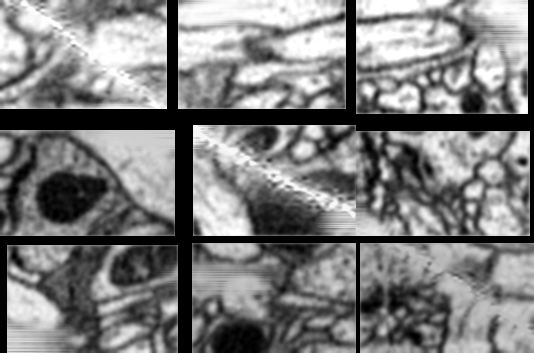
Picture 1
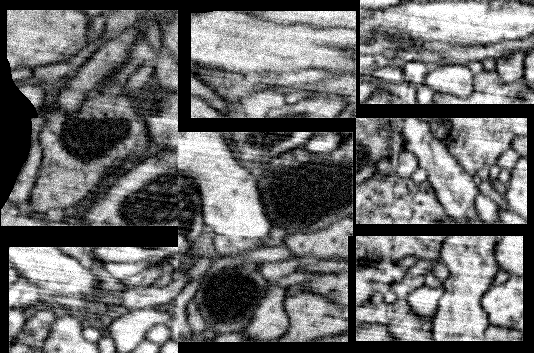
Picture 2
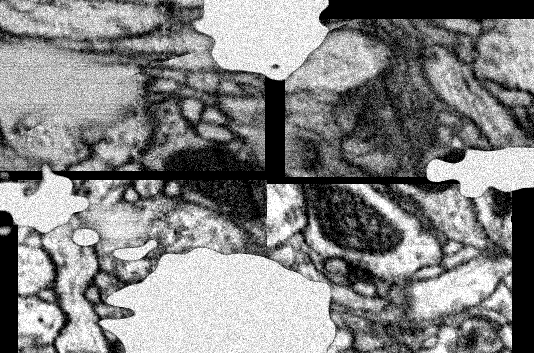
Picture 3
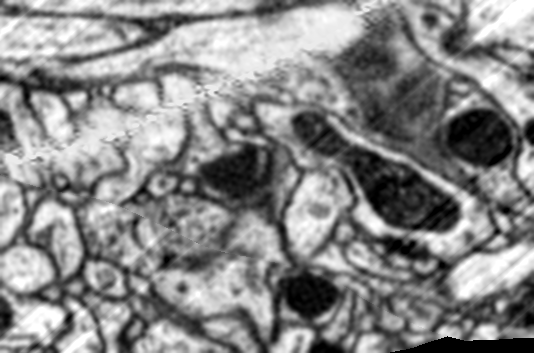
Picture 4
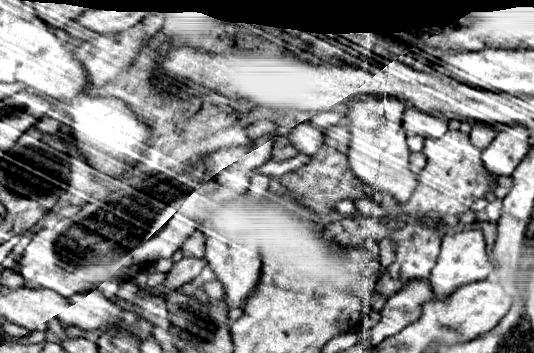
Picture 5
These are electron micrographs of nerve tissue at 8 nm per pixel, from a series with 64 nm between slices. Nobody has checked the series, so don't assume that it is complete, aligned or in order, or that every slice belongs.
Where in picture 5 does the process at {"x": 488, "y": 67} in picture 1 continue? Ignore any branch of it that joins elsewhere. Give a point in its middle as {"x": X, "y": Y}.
{"x": 502, "y": 157}

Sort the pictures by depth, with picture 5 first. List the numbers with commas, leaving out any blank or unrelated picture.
5, 4, 3, 2, 1

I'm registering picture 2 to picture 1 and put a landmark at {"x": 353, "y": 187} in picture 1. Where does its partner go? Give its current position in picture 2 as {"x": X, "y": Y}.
{"x": 369, "y": 155}

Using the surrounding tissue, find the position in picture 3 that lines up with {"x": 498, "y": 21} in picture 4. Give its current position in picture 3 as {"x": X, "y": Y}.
{"x": 500, "y": 61}

